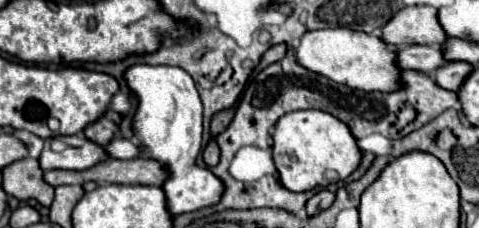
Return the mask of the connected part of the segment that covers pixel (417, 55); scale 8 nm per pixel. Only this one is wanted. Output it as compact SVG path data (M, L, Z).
M407 46L395 50L395 64L399 70L419 70L421 74L433 74L445 64L441 48L437 46Z

